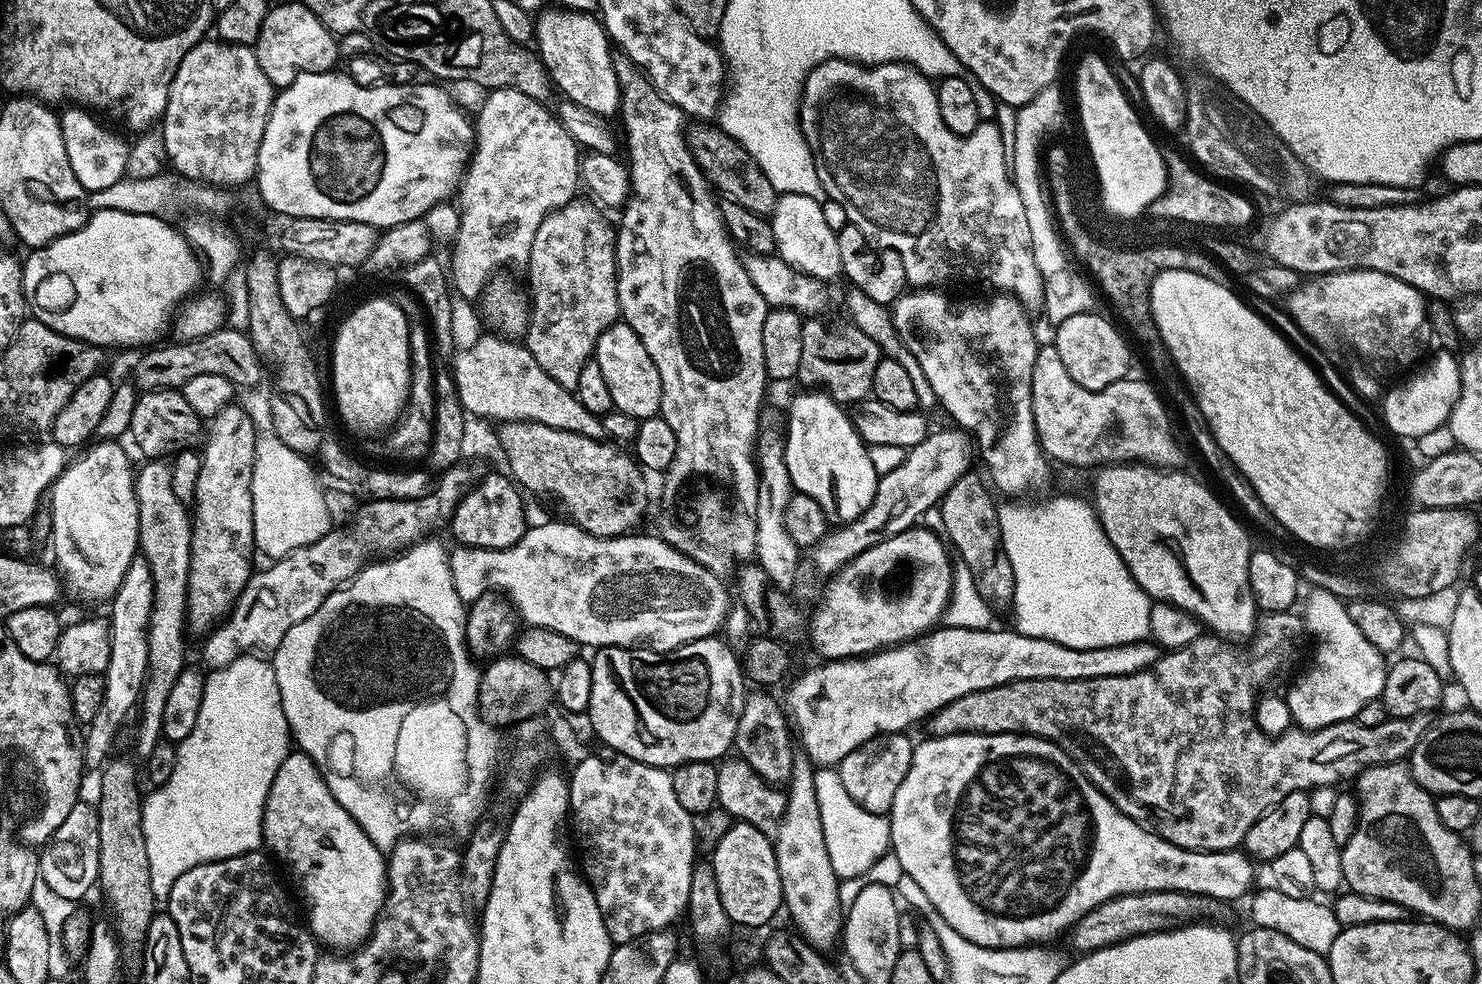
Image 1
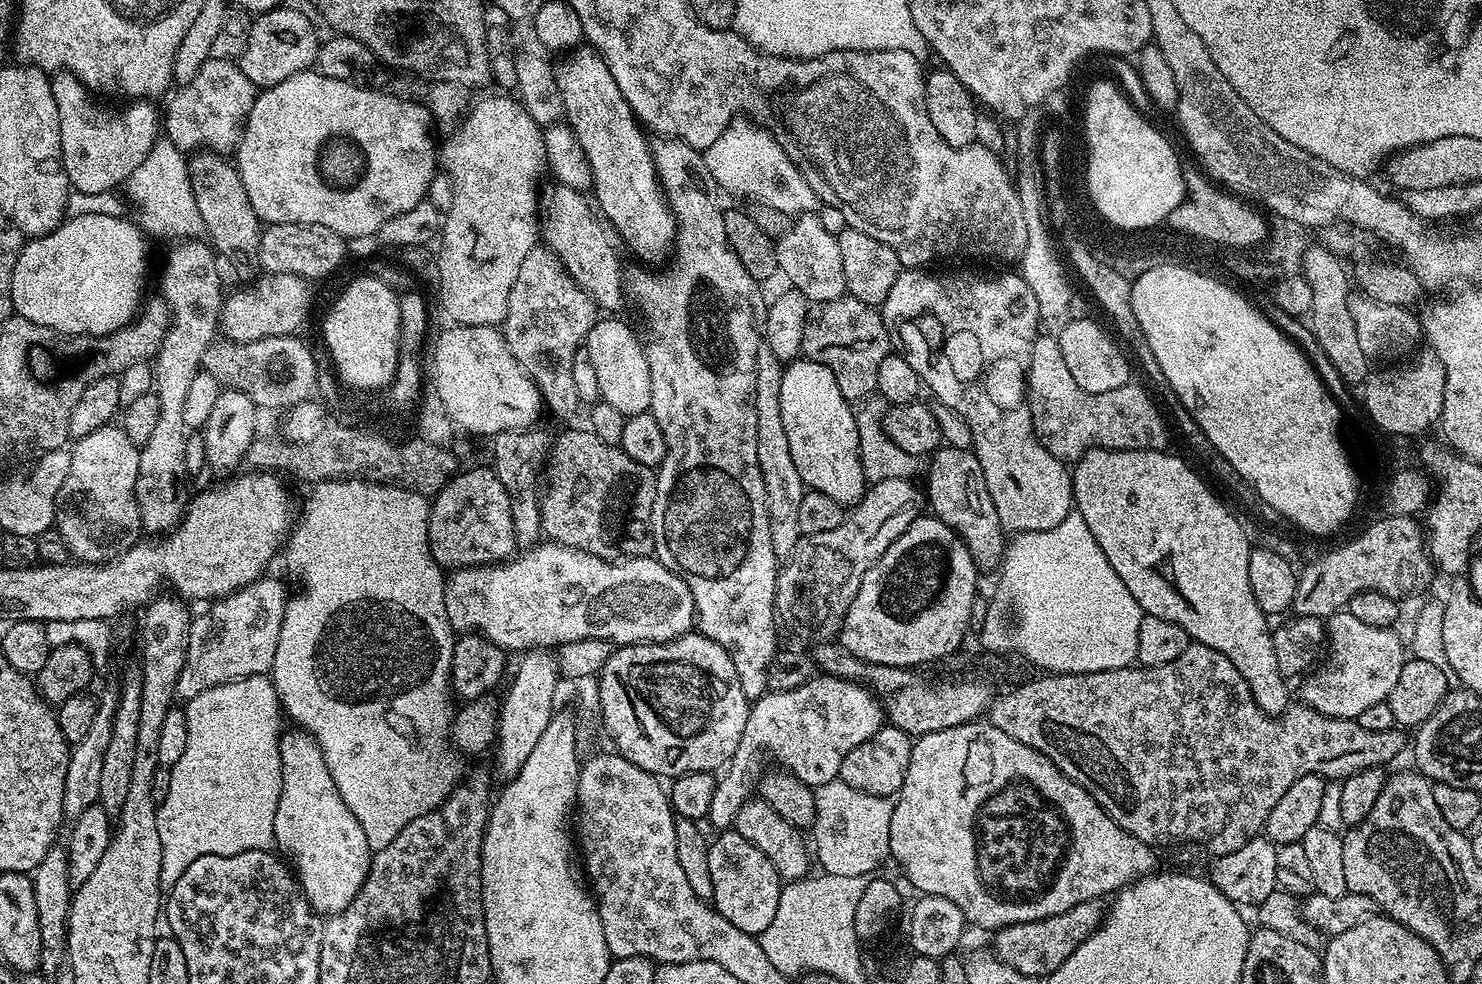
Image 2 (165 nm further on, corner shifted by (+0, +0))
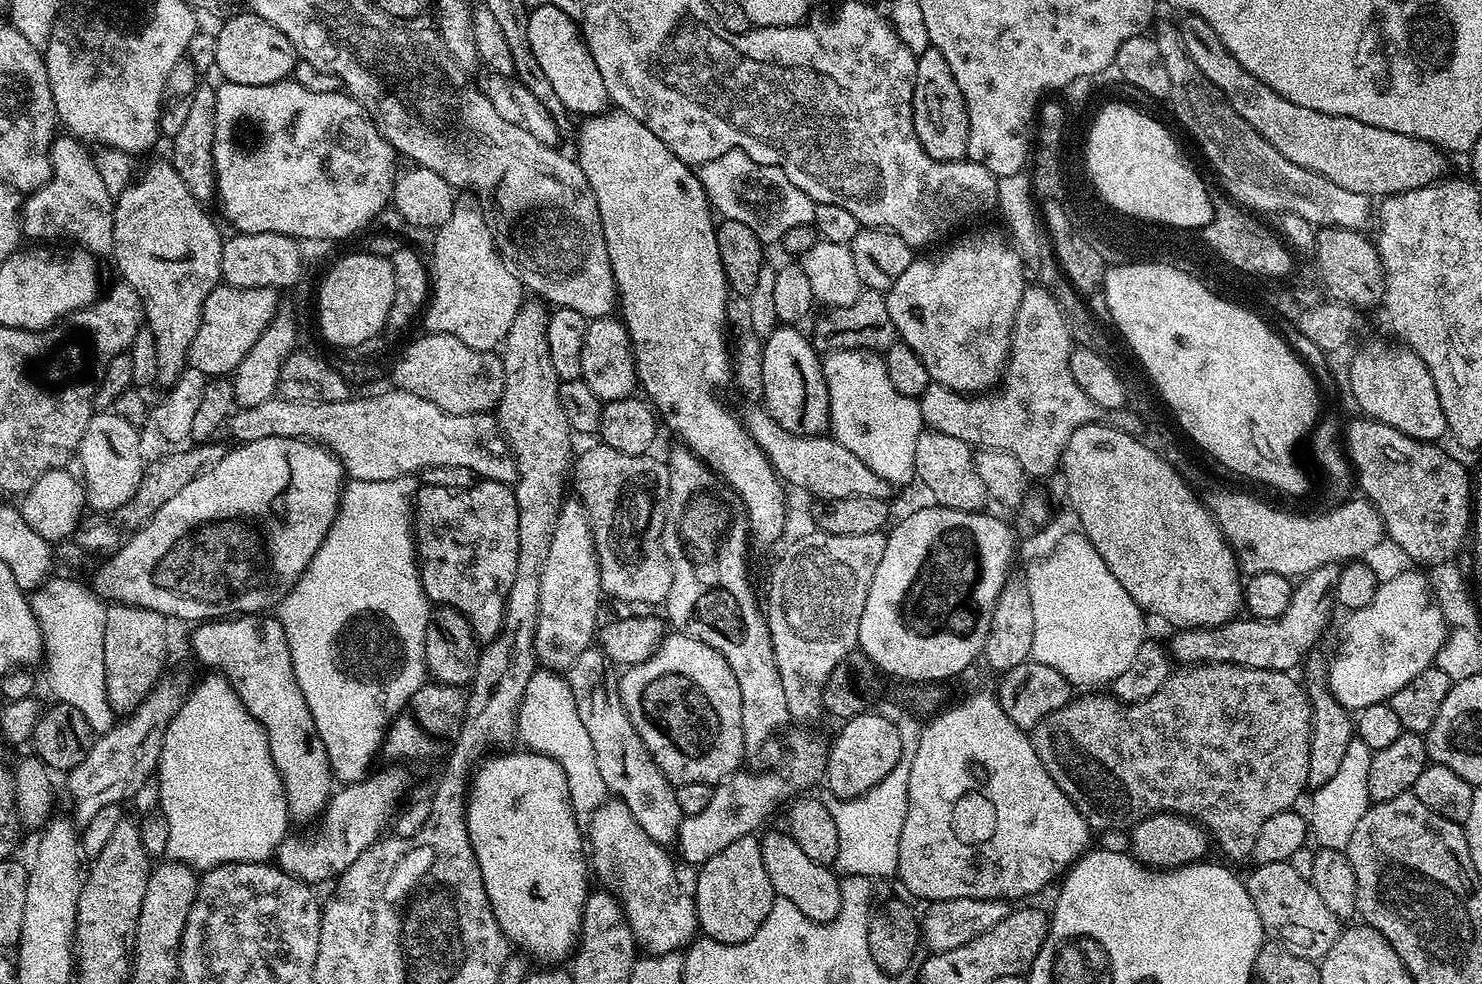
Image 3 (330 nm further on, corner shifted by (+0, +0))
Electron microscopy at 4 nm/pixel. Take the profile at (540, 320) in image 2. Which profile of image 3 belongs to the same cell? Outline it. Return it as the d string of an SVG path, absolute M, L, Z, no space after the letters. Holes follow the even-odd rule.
M525 302L520 306L520 313L514 318L508 336L502 345L502 367L504 369L504 395L498 405L498 423L508 441L512 455L516 457L516 505L518 506L518 566L514 574L514 583L508 591L508 603L504 617L503 635L522 636L525 631L535 629L538 614L538 586L542 586L542 566L546 566L546 558L550 554L550 542L554 538L554 530L558 522L560 506L566 499L564 493L564 471L569 471L572 452L572 427L566 422L566 414L562 414L560 386L562 381L556 376L554 366L550 362L550 350L546 346L546 326L549 309L543 303Z

